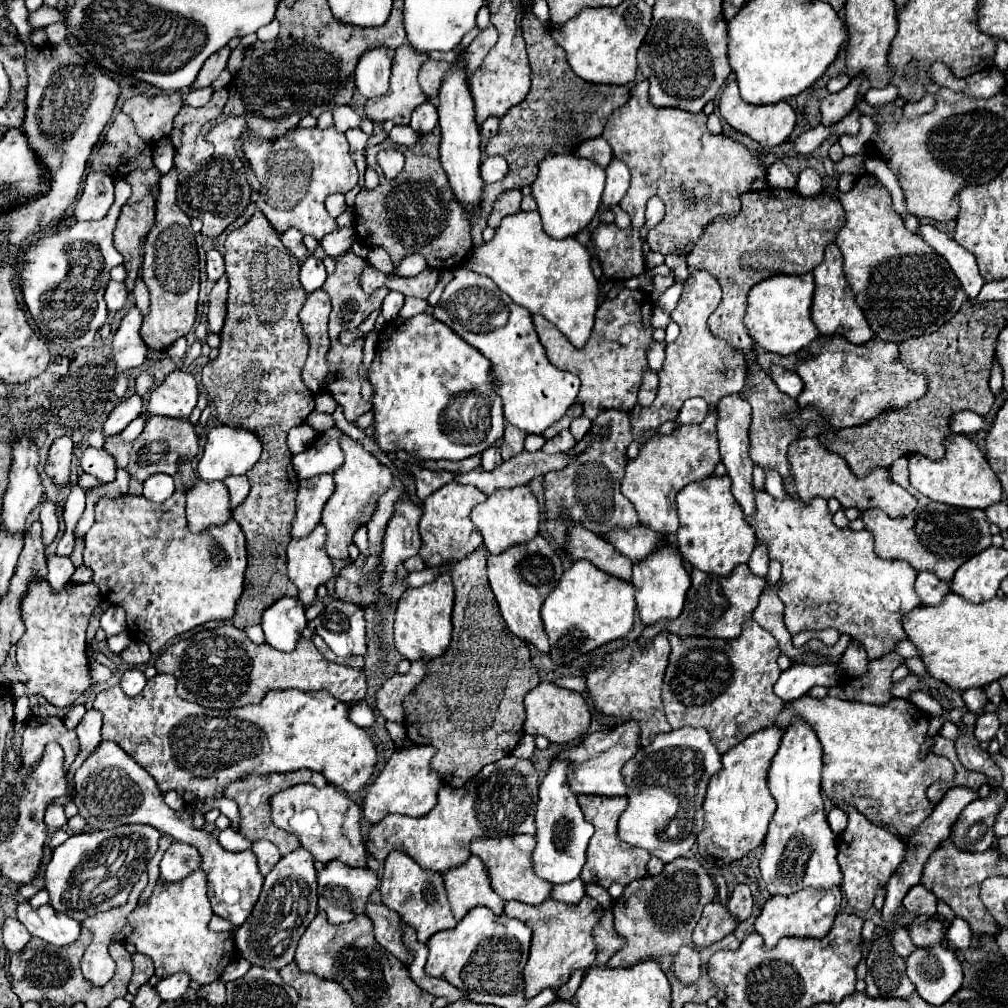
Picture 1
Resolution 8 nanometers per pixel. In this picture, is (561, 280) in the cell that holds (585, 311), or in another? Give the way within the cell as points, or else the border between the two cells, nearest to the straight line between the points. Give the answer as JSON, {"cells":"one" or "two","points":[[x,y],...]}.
{"cells":"one","points":[[562,304]]}

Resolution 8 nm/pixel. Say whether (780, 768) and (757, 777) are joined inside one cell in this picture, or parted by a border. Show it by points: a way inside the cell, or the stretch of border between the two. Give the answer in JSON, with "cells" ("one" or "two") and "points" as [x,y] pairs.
{"cells":"two","points":[[763,845],[767,837],[769,824],[776,810],[775,799],[767,784],[767,772],[771,767],[773,756],[775,756],[779,749],[782,733]]}

